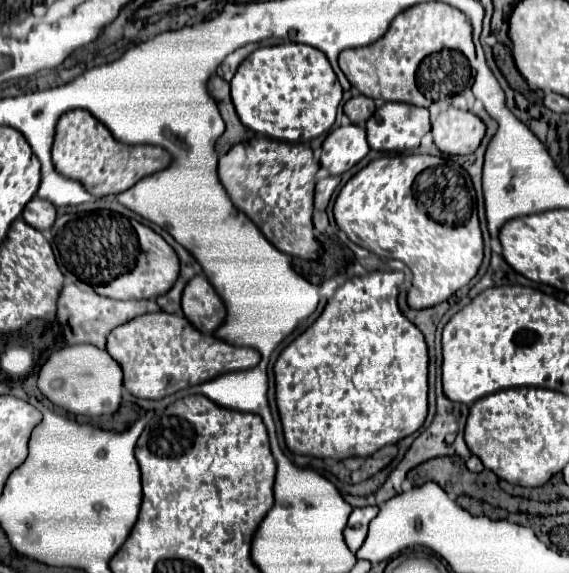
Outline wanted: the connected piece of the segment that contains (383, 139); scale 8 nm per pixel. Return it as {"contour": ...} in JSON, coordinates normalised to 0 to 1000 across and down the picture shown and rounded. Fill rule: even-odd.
{"contour":[[[680,178],[645,209],[645,248],[656,262],[715,265],[733,258],[754,227],[757,213],[747,188]]]}

